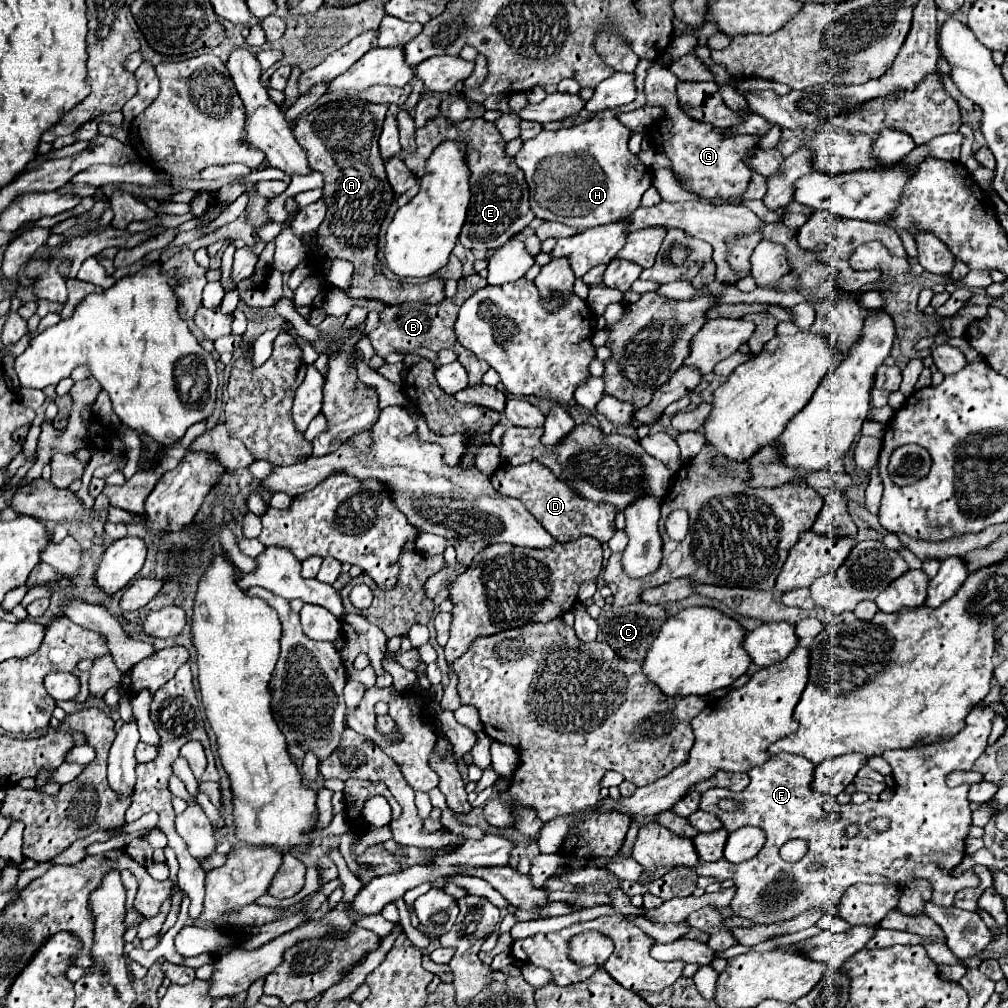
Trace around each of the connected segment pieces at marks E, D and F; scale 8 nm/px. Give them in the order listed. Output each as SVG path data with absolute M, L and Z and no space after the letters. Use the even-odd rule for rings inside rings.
M444 114L428 120L426 126L416 130L416 152L408 154L402 152L400 158L408 164L410 172L416 178L426 176L426 160L434 152L434 148L446 140L458 140L466 144L466 164L470 168L470 204L466 224L460 232L460 242L468 250L492 250L506 244L512 236L524 230L532 220L534 214L528 206L528 186L524 180L522 170L516 166L514 158L508 158L504 152L506 142L502 140L500 132L492 122L484 118L466 118L462 122L448 122Z
M538 460L522 466L500 464L500 468L492 474L492 486L504 496L518 498L526 506L526 510L552 534L556 542L568 542L578 536L592 536L598 542L608 542L616 532L614 528L616 510L610 504L596 504L592 500L584 500L582 496L574 494L568 488L568 484L560 482Z
M992 706L974 708L966 718L966 728L950 740L930 746L914 746L910 750L884 752L882 758L892 766L896 782L890 802L840 806L836 798L810 788L814 772L814 764L810 760L796 754L772 756L766 764L754 766L748 772L750 784L746 790L730 792L726 788L712 788L706 790L700 800L700 808L714 812L728 832L746 824L762 828L766 832L766 844L760 854L742 864L728 864L726 860L698 862L690 870L698 876L710 876L716 882L732 880L736 894L730 908L736 916L748 918L752 924L784 922L800 916L808 908L818 908L824 914L838 916L838 904L844 890L856 882L906 888L910 882L922 878L932 884L932 904L950 908L956 892L964 888L978 888L980 878L972 870L964 870L960 876L954 876L954 870L964 858L964 838L968 836L972 824L972 810L966 798L970 784L950 788L946 784L946 776L958 770L972 770L974 760L988 746L996 714L998 712ZM722 798L738 800L738 810L722 810L718 806ZM826 812L836 812L840 818L836 822L816 820ZM878 816L890 818L890 828L886 832L872 832L868 828L868 822ZM850 824L860 828L856 836L846 836L846 826ZM794 838L806 840L808 850L802 860L790 864L784 862L778 852L784 842Z

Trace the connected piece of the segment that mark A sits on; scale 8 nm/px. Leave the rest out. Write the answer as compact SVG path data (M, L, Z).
M334 100L322 108L296 120L294 136L308 152L308 164L312 170L324 174L324 200L328 204L328 214L318 228L320 248L316 258L324 260L350 260L356 268L352 288L348 296L374 294L374 298L390 304L402 302L430 302L438 304L444 300L444 280L428 278L418 282L398 282L388 280L376 258L378 230L384 214L394 200L394 192L386 182L384 162L378 150L378 136L382 132L382 122L388 106L370 104L364 100Z

